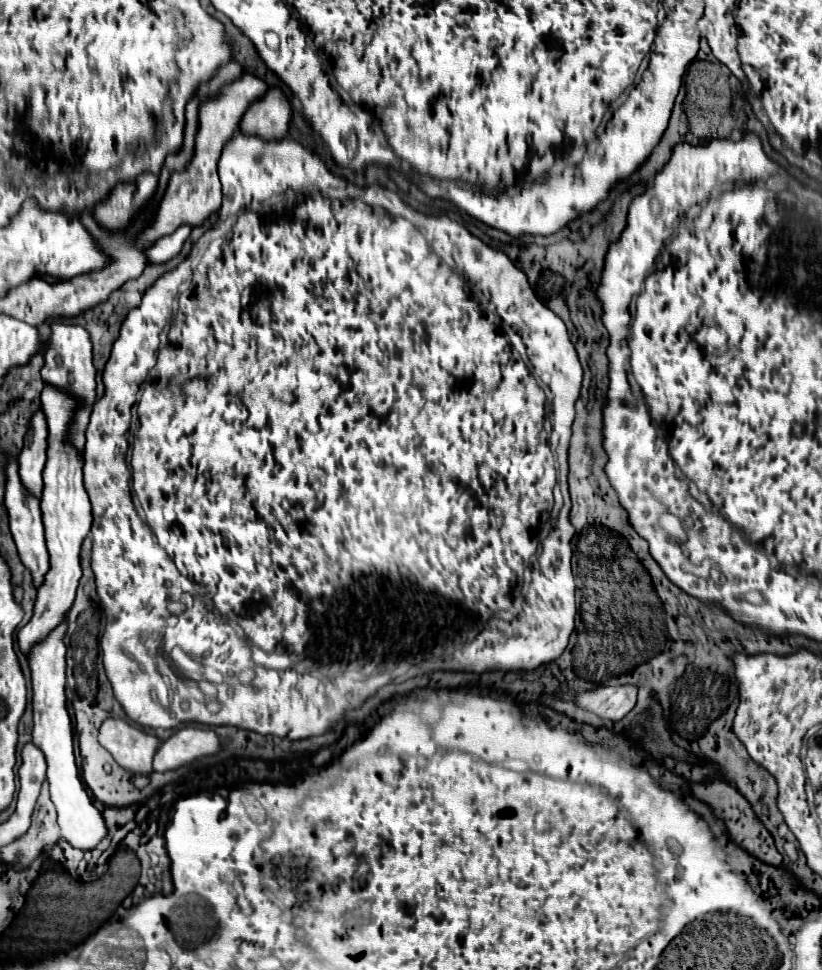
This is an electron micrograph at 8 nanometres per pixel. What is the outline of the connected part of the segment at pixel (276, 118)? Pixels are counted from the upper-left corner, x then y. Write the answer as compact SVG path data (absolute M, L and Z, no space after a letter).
M269 89L241 117L239 129L245 135L283 139L291 121L291 105L281 89Z

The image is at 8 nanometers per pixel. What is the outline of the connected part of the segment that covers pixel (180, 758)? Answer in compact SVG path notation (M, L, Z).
M183 727L159 745L153 757L153 771L173 771L181 765L191 763L197 757L213 755L219 749L221 745L213 731Z

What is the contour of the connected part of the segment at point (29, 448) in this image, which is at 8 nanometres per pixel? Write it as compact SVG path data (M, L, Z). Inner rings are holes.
M39 409L31 419L31 427L25 435L25 445L19 453L19 475L31 491L31 495L41 497L43 491L43 467L47 461L47 419Z

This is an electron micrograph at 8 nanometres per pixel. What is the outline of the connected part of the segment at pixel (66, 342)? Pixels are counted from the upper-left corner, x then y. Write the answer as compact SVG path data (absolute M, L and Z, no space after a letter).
M51 323L51 337L45 351L45 365L41 367L43 381L61 387L69 393L75 393L75 397L83 397L83 409L79 409L79 425L71 425L71 441L77 445L79 451L83 451L85 445L85 429L89 423L89 411L95 399L95 367L91 363L91 337L87 329L81 325L65 325L65 323Z

